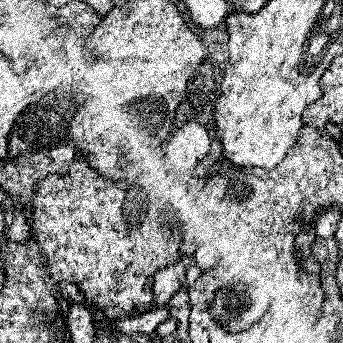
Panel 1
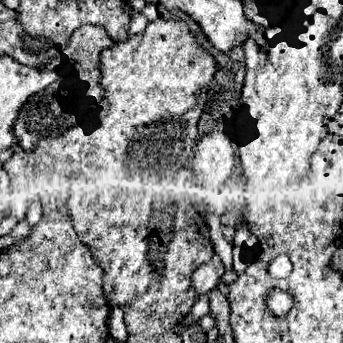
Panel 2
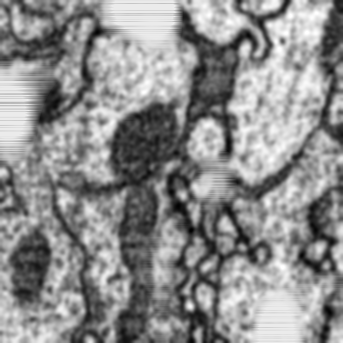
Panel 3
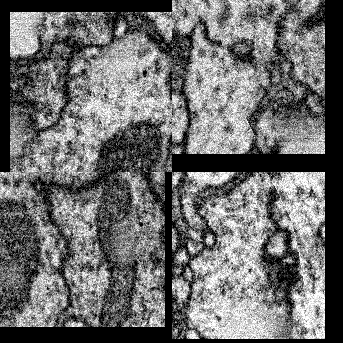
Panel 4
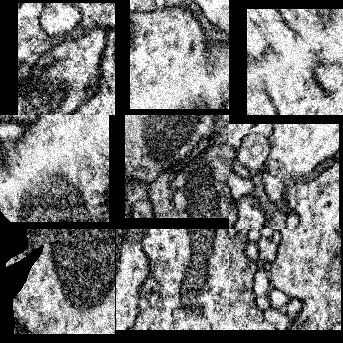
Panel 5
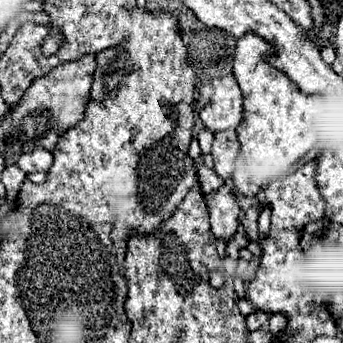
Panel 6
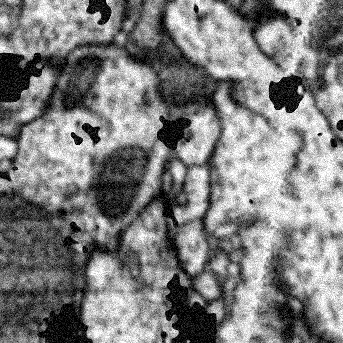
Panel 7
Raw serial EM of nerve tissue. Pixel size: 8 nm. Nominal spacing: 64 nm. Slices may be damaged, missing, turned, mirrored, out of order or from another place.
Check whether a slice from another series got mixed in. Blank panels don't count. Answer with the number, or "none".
none

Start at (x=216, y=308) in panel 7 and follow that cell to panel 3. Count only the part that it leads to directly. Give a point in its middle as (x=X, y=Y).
(x=205, y=294)

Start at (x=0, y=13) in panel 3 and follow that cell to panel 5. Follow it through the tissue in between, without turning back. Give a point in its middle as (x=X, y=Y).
(x=26, y=43)

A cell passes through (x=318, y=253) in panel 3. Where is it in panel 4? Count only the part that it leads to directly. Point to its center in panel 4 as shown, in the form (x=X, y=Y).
(x=278, y=245)

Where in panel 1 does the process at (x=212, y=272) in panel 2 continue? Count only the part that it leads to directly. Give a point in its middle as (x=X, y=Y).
(x=168, y=281)

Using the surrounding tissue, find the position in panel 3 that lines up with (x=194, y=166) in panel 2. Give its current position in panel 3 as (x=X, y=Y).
(x=188, y=149)

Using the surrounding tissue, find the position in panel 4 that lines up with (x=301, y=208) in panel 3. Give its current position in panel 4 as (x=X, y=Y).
(x=267, y=197)

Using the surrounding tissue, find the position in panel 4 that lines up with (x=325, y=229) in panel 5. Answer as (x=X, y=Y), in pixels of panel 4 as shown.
(x=239, y=270)

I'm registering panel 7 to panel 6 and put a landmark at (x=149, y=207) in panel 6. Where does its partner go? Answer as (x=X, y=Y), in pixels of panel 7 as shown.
(x=111, y=206)

